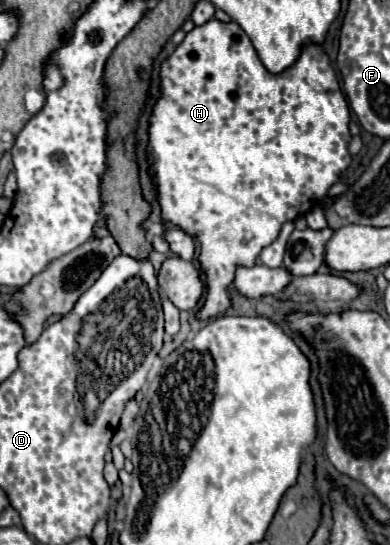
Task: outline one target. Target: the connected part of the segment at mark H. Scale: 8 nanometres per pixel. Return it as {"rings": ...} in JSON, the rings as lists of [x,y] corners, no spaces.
{"rings":[[[212,20],[212,22],[206,22],[204,26],[196,26],[192,32],[186,34],[184,42],[162,64],[160,74],[162,74],[162,98],[156,102],[152,118],[150,118],[148,152],[150,152],[150,162],[152,162],[152,176],[154,176],[158,190],[160,190],[160,206],[162,206],[164,220],[182,228],[190,236],[196,236],[196,240],[200,242],[200,264],[202,264],[202,270],[204,270],[208,282],[206,282],[206,294],[204,294],[206,302],[204,302],[198,316],[212,318],[212,316],[222,314],[230,306],[226,286],[232,284],[236,266],[254,266],[262,248],[266,248],[268,244],[272,244],[278,238],[280,226],[284,222],[292,222],[298,216],[304,216],[306,212],[310,212],[326,196],[328,188],[338,182],[340,174],[348,168],[348,164],[350,164],[350,154],[348,154],[350,110],[348,110],[348,102],[340,90],[340,84],[336,80],[336,72],[330,66],[330,60],[320,46],[304,48],[304,54],[300,54],[296,66],[284,70],[284,74],[274,76],[264,68],[250,38],[236,22],[222,24],[220,20]]]}

